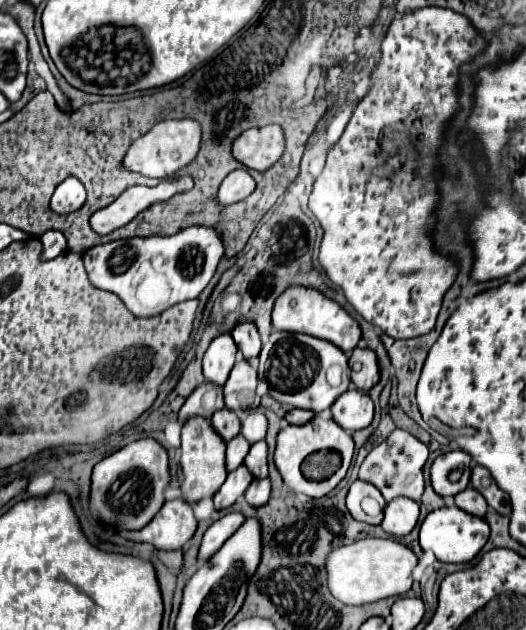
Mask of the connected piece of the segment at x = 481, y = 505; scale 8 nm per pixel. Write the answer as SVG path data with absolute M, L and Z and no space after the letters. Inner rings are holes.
M467 487L463 493L455 495L455 505L475 517L485 517L487 513L487 501L481 493L477 493L473 487Z

